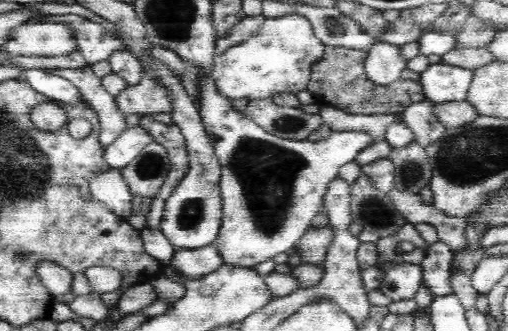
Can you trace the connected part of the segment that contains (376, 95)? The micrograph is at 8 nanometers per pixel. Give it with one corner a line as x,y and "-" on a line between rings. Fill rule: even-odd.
325,47
321,59
313,64
306,87
317,98
317,103
333,105
346,112
375,115
403,113
411,103
426,99
420,73
405,68
397,81
377,84
368,78
365,70
367,51
349,47

